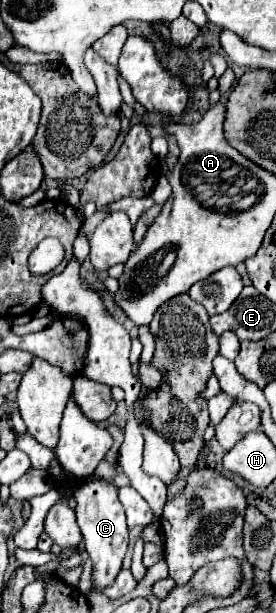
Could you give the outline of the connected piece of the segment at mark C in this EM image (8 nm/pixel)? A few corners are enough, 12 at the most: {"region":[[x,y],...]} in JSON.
{"region":[[86,478],[76,518],[92,590],[112,586],[128,546],[116,486]]}

